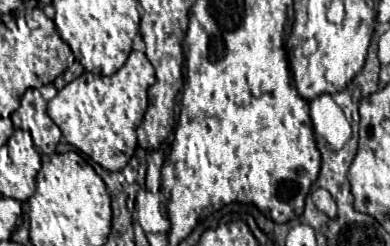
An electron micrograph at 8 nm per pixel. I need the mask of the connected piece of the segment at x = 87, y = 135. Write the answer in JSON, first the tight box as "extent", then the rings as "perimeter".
{"extent":[48,50,154,172],"perimeter":[[[134,50],[126,64],[112,76],[98,76],[92,72],[80,74],[66,84],[48,104],[48,114],[62,130],[62,136],[98,162],[102,168],[118,172],[122,170],[138,146],[136,128],[148,106],[148,88],[154,84],[154,68],[144,52]]]}

